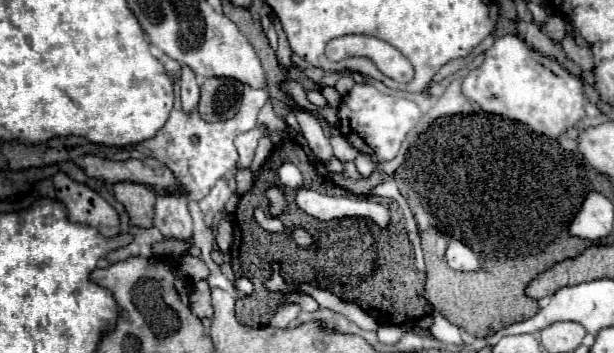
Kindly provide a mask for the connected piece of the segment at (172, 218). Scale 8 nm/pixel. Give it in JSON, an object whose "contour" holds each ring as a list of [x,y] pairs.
{"contour":[[[158,196],[154,226],[164,238],[176,238],[190,242],[192,240],[192,218],[188,214],[186,196]]]}

